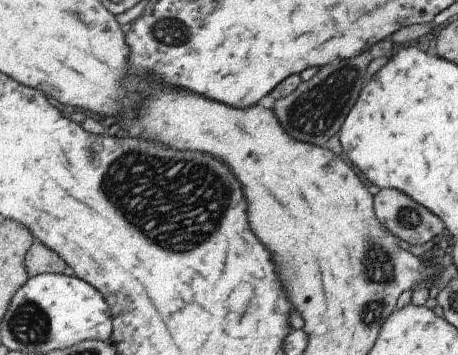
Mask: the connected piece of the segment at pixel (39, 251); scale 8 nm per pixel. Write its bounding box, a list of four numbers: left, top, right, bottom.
[24,238,66,278]

